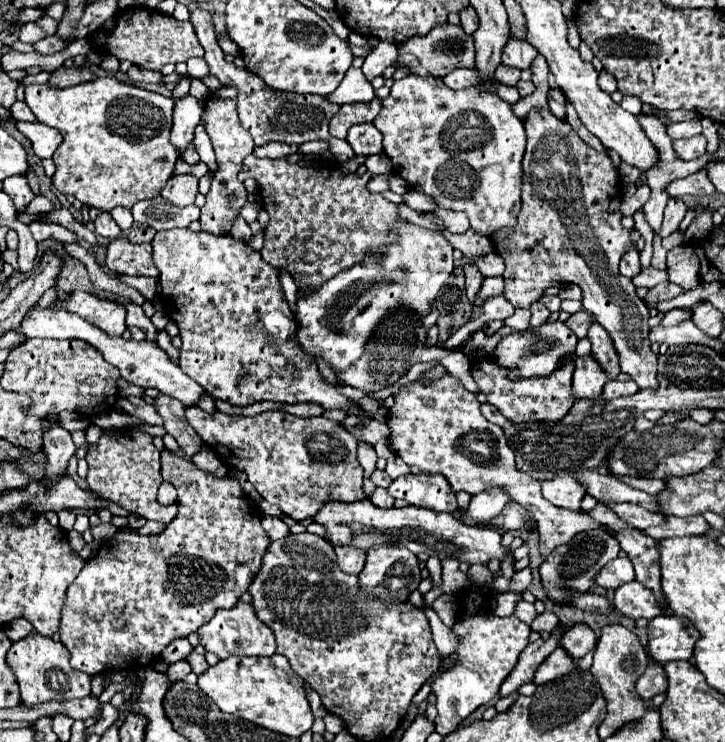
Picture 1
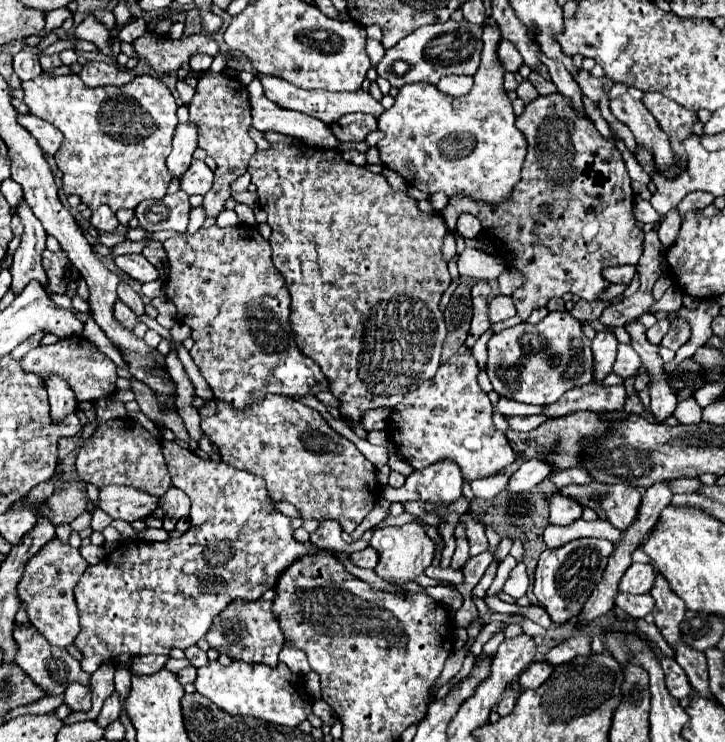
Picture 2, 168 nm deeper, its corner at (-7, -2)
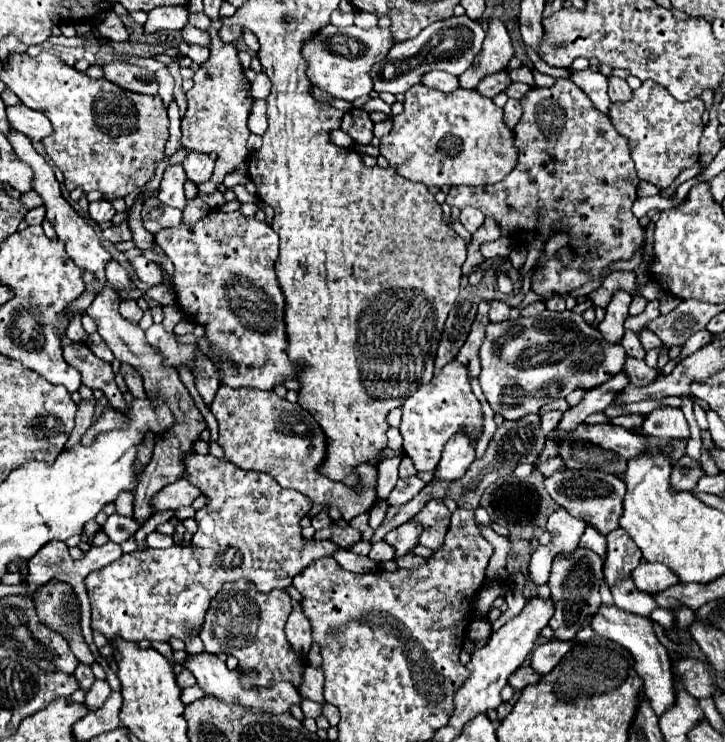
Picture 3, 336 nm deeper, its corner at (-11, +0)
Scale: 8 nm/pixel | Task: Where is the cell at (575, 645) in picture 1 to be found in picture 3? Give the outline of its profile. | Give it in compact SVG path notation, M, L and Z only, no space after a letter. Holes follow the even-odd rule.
M548 640L546 644L538 646L534 652L532 652L532 658L530 658L530 666L540 672L540 676L548 674L560 660L562 656L574 646L574 642L560 642L560 640Z

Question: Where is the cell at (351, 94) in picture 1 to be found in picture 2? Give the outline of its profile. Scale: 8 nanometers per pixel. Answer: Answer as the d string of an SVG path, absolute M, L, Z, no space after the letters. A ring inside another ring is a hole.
M258 74L262 86L264 86L264 94L276 102L278 106L282 108L290 108L290 110L298 110L298 112L304 112L304 114L310 114L314 118L320 118L322 122L326 124L332 124L334 120L338 120L340 116L344 114L350 114L350 112L366 112L366 114L372 114L372 116L380 116L384 112L382 104L372 98L370 92L366 90L356 90L356 92L328 92L328 90L304 90L304 88L298 88L298 86L292 86L290 82L284 82L282 78L276 78L276 76L264 76L264 74Z

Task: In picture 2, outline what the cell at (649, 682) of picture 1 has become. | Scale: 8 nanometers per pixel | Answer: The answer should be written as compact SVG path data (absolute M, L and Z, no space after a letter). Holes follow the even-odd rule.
M662 658L660 664L662 664L664 676L666 676L668 692L670 692L674 698L678 698L678 700L686 698L686 696L690 694L692 686L690 686L690 682L688 682L684 670L682 670L682 668L676 664L676 660L672 660L672 658Z

